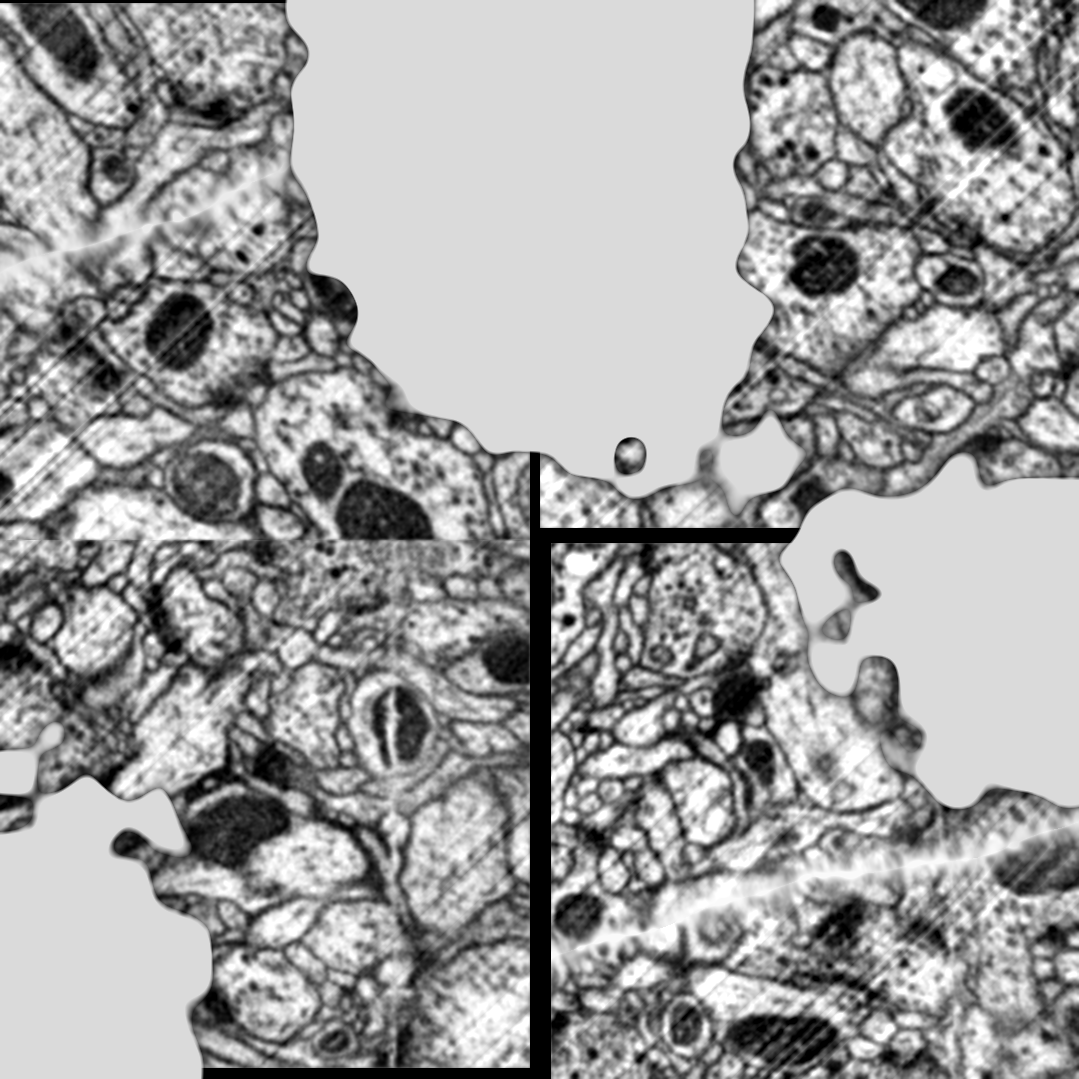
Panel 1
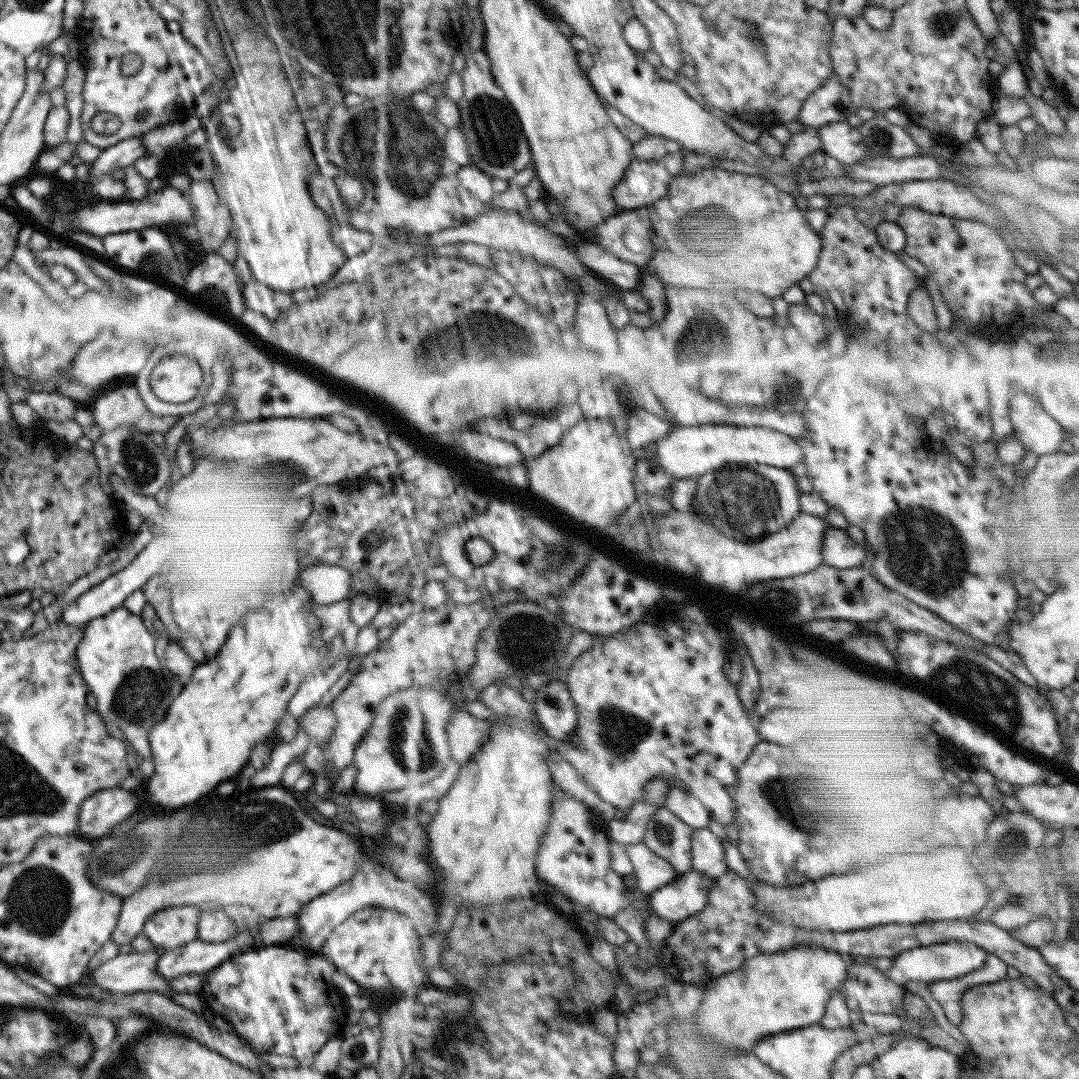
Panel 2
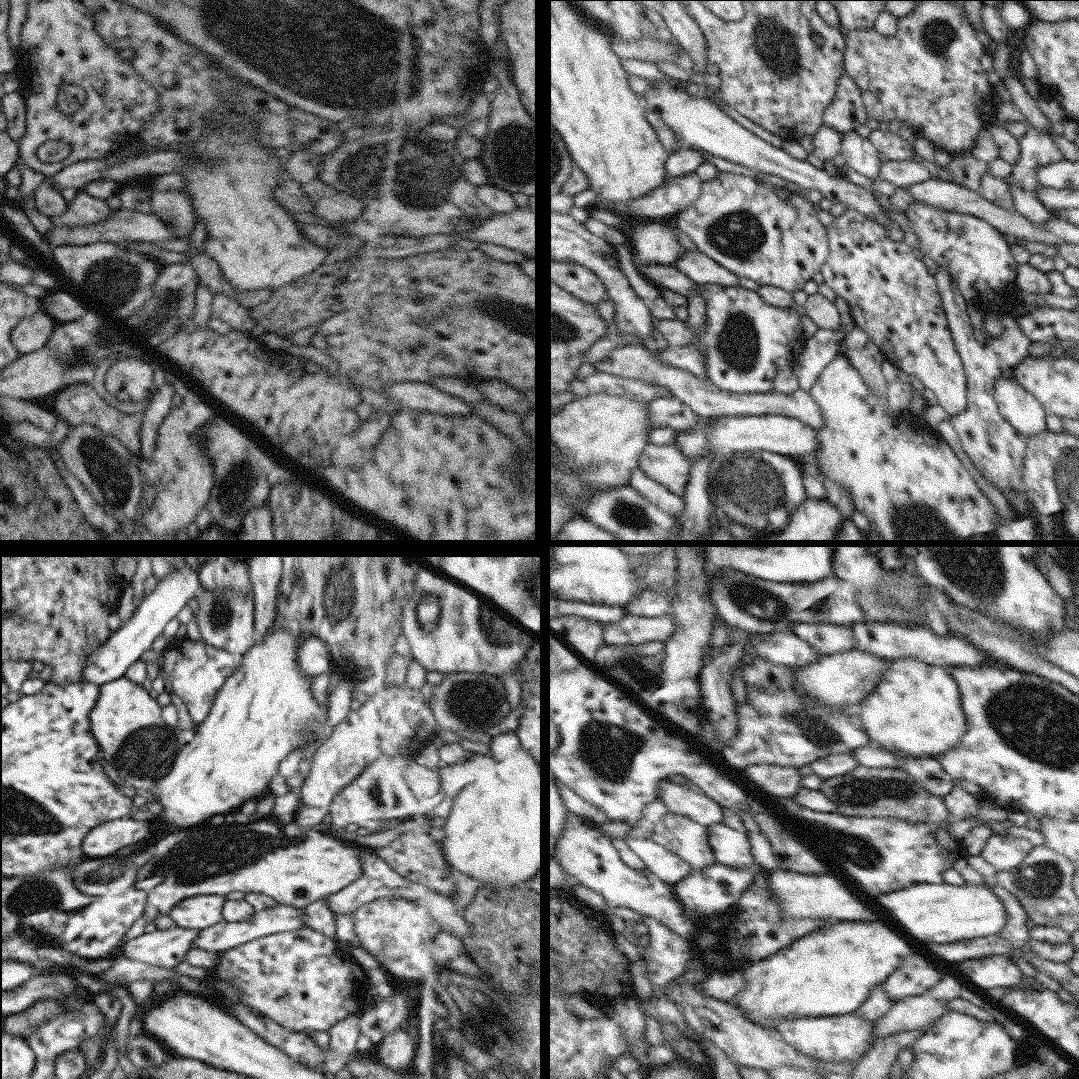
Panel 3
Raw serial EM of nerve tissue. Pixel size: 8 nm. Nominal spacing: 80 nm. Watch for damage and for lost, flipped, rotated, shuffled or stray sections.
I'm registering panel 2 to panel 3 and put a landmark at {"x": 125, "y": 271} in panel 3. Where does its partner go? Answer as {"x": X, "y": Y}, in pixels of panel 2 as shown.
{"x": 167, "y": 263}

